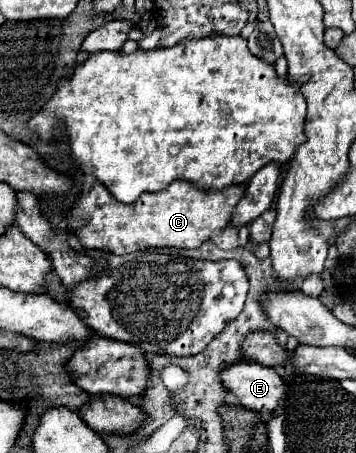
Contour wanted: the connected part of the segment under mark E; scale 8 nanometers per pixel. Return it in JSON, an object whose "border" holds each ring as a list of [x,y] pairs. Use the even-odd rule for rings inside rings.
{"border":[[[249,358],[223,364],[219,378],[221,384],[237,396],[241,406],[259,414],[273,412],[285,396],[285,386],[277,372]]]}

